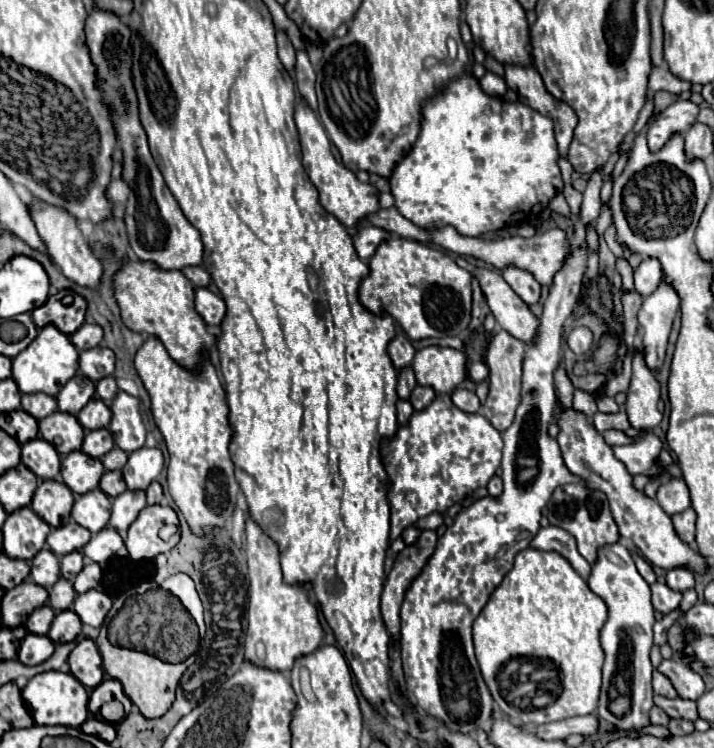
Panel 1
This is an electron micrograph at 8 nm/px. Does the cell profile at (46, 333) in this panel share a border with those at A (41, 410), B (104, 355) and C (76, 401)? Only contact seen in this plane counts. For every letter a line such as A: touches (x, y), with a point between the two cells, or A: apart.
A: touches (40, 392)
B: touches (77, 361)
C: touches (66, 383)

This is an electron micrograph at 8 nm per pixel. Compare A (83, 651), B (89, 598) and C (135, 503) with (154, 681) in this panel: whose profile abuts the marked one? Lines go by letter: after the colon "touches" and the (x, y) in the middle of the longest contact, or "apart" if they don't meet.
A: touches (100, 657)
B: touches (106, 615)
C: apart

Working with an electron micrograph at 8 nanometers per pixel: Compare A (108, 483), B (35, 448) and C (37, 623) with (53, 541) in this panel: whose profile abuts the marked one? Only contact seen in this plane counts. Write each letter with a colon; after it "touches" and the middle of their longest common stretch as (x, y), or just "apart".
A: apart
B: apart
C: apart

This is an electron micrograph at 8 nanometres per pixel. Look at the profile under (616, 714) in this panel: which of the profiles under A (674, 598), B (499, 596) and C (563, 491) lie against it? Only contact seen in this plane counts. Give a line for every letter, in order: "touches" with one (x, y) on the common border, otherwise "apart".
A: touches (651, 596)
B: touches (599, 639)
C: touches (601, 547)

